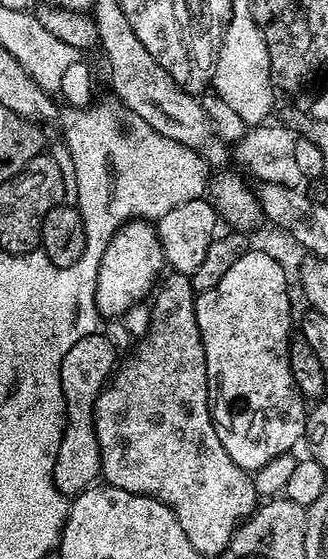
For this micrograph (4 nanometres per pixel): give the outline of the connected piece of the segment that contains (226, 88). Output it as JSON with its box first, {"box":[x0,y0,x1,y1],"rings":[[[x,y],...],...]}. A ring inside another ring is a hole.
{"box":[211,36,274,127],"rings":[[[261,36],[256,41],[232,41],[226,39],[220,44],[216,56],[216,65],[212,68],[211,88],[216,88],[220,101],[244,124],[255,127],[269,120],[268,112],[272,109],[272,85],[274,78],[270,67],[270,51],[266,39]]]}

